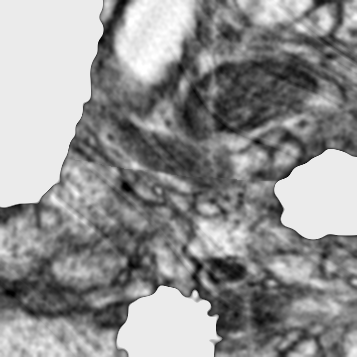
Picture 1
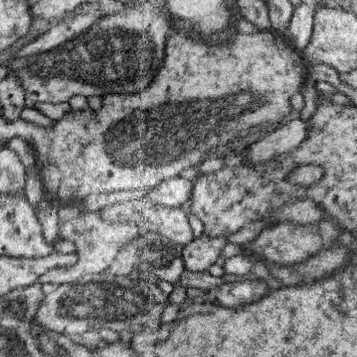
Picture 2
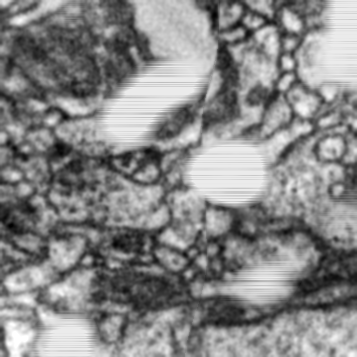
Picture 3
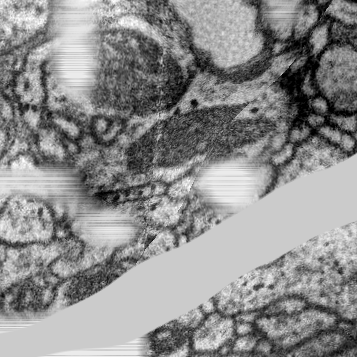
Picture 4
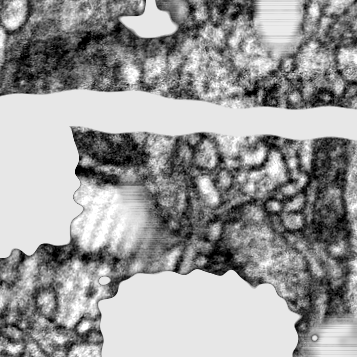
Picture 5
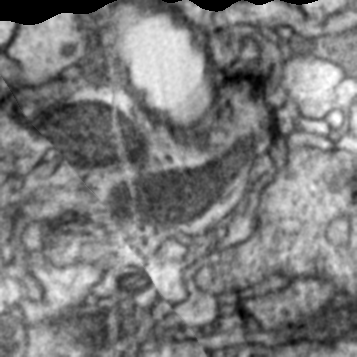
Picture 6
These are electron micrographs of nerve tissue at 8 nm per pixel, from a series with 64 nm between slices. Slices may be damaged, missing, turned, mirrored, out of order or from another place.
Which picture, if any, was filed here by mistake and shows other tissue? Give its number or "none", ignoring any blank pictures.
none

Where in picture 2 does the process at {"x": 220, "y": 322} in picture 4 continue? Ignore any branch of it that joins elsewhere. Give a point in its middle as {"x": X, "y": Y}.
{"x": 199, "y": 256}

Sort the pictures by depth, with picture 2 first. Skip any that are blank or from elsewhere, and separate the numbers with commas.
2, 4, 6, 1, 3, 5

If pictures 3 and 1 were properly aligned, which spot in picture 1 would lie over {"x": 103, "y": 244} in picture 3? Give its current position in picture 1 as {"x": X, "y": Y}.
{"x": 252, "y": 271}

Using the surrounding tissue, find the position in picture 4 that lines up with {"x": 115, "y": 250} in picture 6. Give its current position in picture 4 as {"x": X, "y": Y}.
{"x": 145, "y": 214}

